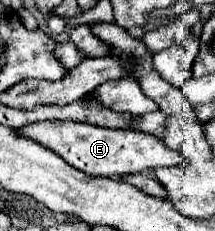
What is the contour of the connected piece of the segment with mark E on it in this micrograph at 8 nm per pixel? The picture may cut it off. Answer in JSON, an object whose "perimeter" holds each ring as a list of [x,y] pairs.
{"perimeter":[[[44,120],[22,126],[18,130],[22,136],[36,140],[38,144],[56,152],[62,160],[66,160],[76,170],[88,176],[100,178],[122,178],[128,174],[148,174],[154,168],[178,166],[182,156],[176,150],[170,150],[158,136],[144,134],[138,130],[116,130],[92,126],[86,122],[64,122],[64,120]]]}

